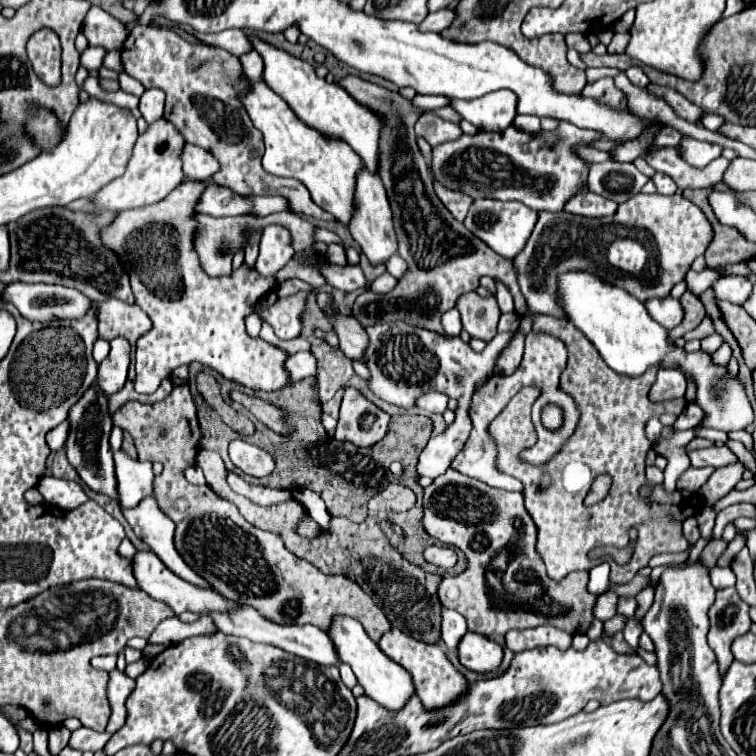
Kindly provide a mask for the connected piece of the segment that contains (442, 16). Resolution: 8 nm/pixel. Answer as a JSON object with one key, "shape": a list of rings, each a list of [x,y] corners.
{"shape":[[[451,6],[451,8],[443,8],[443,10],[439,10],[439,12],[433,12],[433,14],[429,14],[421,24],[419,24],[419,28],[421,30],[427,30],[427,32],[443,32],[445,28],[449,28],[451,26],[451,22],[455,20],[455,8]]]}

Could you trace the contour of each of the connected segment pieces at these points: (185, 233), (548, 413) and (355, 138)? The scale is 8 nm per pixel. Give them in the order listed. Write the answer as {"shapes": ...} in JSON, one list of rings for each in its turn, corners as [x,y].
{"shapes":[[[[185,180],[173,192],[169,192],[167,198],[163,198],[161,202],[143,206],[143,208],[135,208],[135,210],[119,212],[115,216],[115,220],[103,228],[103,234],[101,234],[103,244],[109,246],[109,250],[119,258],[119,262],[123,262],[123,266],[127,266],[131,290],[135,294],[135,304],[139,308],[143,308],[153,322],[153,328],[145,336],[141,336],[136,343],[135,390],[151,394],[177,366],[181,366],[181,364],[187,366],[195,360],[201,362],[203,366],[217,370],[227,380],[235,380],[247,388],[265,390],[265,392],[279,390],[291,382],[287,370],[283,368],[287,354],[283,350],[263,342],[261,338],[249,338],[245,332],[245,316],[251,314],[249,307],[253,307],[259,299],[267,296],[269,292],[273,292],[281,282],[285,282],[289,278],[299,278],[299,280],[311,284],[313,288],[319,288],[325,284],[323,274],[319,274],[319,270],[315,270],[315,266],[305,266],[305,262],[291,260],[287,264],[287,268],[283,268],[283,270],[279,270],[279,274],[275,274],[275,278],[263,278],[255,268],[249,268],[245,264],[241,268],[233,270],[231,276],[221,276],[221,278],[207,276],[195,254],[195,220],[193,220],[195,206],[197,206],[203,190],[205,190],[203,182]]],[[[545,406],[545,410],[543,410],[543,420],[545,420],[545,424],[547,424],[549,428],[557,430],[557,428],[561,426],[563,414],[561,414],[561,410],[559,410],[557,406]]],[[[247,34],[247,40],[263,58],[263,80],[267,82],[267,86],[271,86],[271,90],[279,94],[291,106],[291,110],[295,110],[295,114],[303,118],[303,122],[331,138],[343,138],[361,156],[367,170],[377,172],[377,144],[381,132],[379,116],[373,114],[369,108],[357,104],[339,84],[329,84],[319,78],[309,62],[267,44],[257,34]]]]}

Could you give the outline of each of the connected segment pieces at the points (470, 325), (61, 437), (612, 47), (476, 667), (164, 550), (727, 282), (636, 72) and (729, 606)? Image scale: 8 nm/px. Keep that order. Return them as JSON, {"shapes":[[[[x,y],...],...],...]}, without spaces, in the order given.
{"shapes":[[[[477,292],[463,294],[457,302],[457,310],[463,318],[463,330],[467,330],[471,338],[491,342],[491,338],[497,334],[497,322],[501,316],[493,296],[483,298]]],[[[65,420],[63,424],[59,424],[57,428],[53,428],[53,430],[47,434],[47,444],[49,444],[51,452],[63,448],[63,444],[65,444],[65,440],[67,440],[67,432],[69,432],[69,422]]],[[[615,34],[611,44],[607,46],[607,50],[613,52],[613,54],[621,54],[621,52],[625,52],[627,42],[629,42],[629,34]]],[[[467,632],[459,640],[457,656],[465,668],[485,674],[485,672],[493,672],[501,664],[503,650],[499,644],[495,644],[487,636]]],[[[143,498],[143,502],[139,502],[139,506],[133,506],[131,510],[123,510],[125,520],[129,522],[129,526],[133,528],[135,536],[141,538],[143,542],[147,542],[151,546],[151,550],[159,556],[159,560],[163,560],[163,564],[177,574],[179,578],[197,584],[201,588],[211,588],[197,572],[193,572],[183,558],[179,556],[179,552],[175,550],[173,544],[173,530],[171,530],[171,520],[157,508],[155,498]]],[[[721,276],[713,284],[713,292],[719,300],[729,300],[731,304],[743,304],[751,294],[751,280],[745,276]]],[[[639,66],[629,68],[629,70],[627,70],[627,76],[629,76],[631,84],[635,84],[635,86],[639,86],[639,88],[645,88],[645,86],[649,84],[649,78],[645,76],[645,72],[643,72]]],[[[735,588],[717,590],[717,600],[709,610],[709,620],[711,620],[711,630],[707,634],[709,646],[715,650],[719,670],[723,674],[727,666],[733,662],[731,642],[737,636],[747,634],[751,628],[749,604],[739,598]]]]}

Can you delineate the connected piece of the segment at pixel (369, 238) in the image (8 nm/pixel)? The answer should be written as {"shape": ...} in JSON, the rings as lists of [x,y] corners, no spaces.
{"shape":[[[365,168],[357,174],[355,182],[355,210],[349,222],[349,232],[353,240],[361,246],[363,254],[369,258],[371,264],[383,264],[397,252],[397,236],[391,222],[391,208],[387,202],[387,194],[383,188],[383,182],[379,182],[379,176],[367,172]]]}

